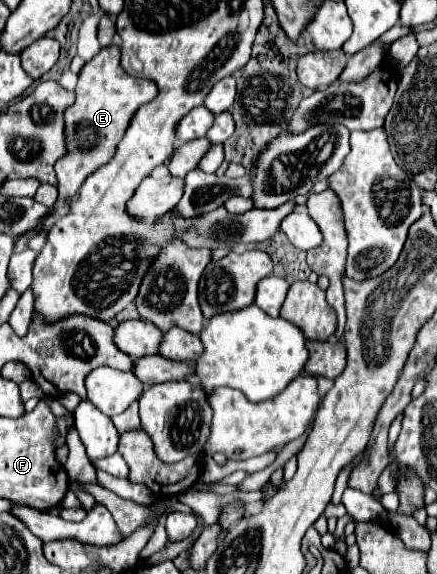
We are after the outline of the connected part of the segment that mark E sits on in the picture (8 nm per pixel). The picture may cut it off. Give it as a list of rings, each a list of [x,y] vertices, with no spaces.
[[[110,44],[102,48],[90,62],[84,64],[78,76],[76,102],[64,110],[64,136],[66,136],[66,156],[62,156],[54,170],[58,178],[58,204],[70,202],[84,180],[100,166],[112,160],[118,142],[128,128],[128,122],[138,106],[154,100],[158,88],[152,80],[132,78],[120,66],[120,46]]]

